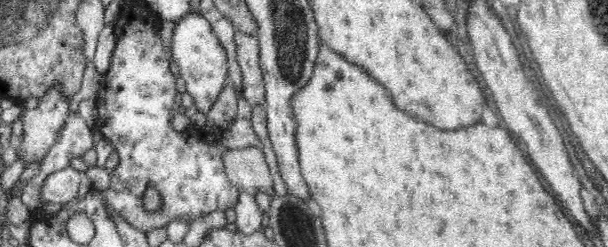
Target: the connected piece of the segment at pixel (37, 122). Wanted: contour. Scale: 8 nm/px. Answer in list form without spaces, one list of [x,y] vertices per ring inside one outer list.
[[[54,82],[47,87],[46,93],[40,97],[40,102],[33,110],[27,110],[21,117],[23,126],[20,146],[17,155],[28,164],[40,161],[59,139],[61,129],[69,116],[68,96],[60,82]]]

